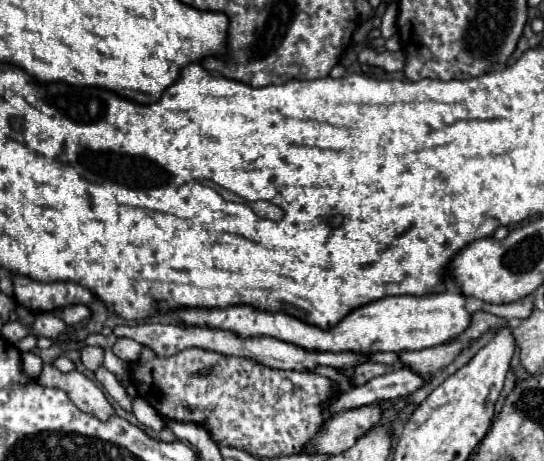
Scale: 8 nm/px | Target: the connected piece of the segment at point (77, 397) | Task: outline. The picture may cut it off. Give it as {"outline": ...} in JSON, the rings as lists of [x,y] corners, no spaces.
{"outline":[[[46,363],[38,377],[38,383],[44,387],[58,387],[66,391],[80,411],[96,415],[100,421],[108,421],[116,413],[110,401],[106,399],[104,391],[76,369],[70,373],[60,373],[54,365]]]}

